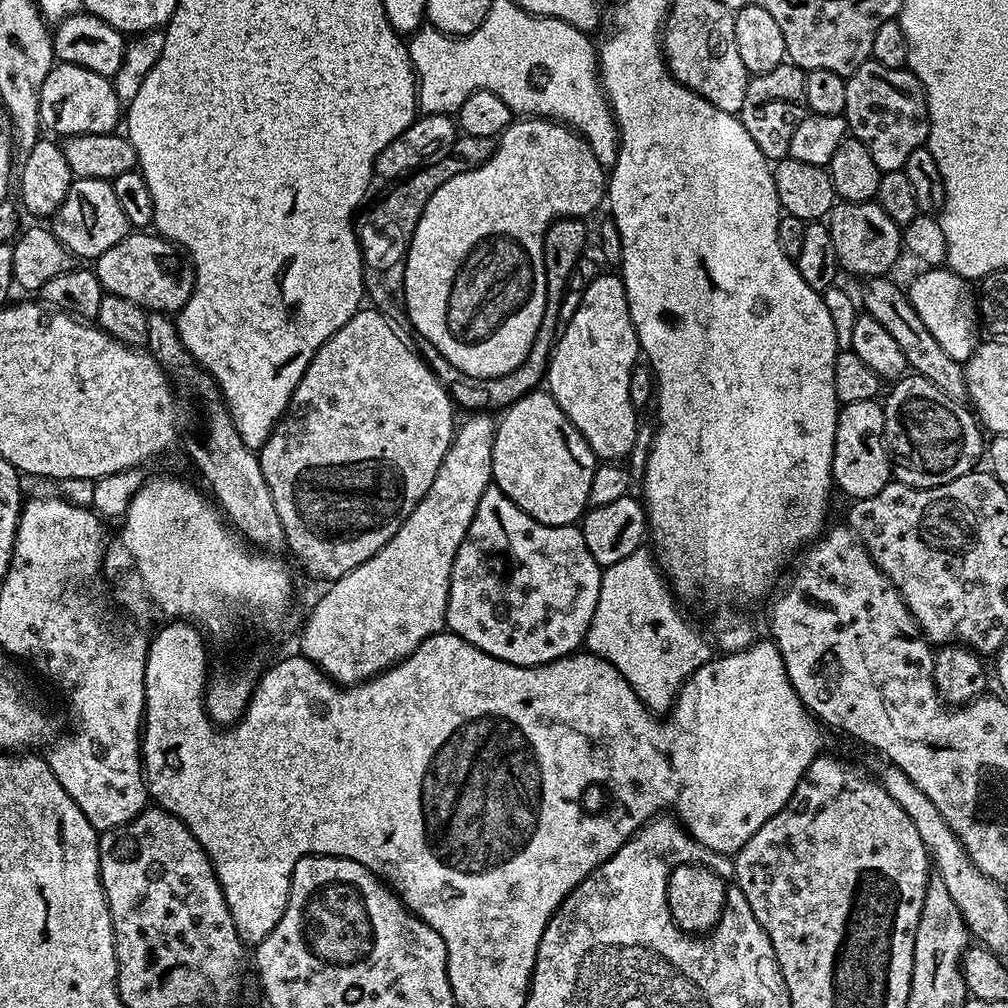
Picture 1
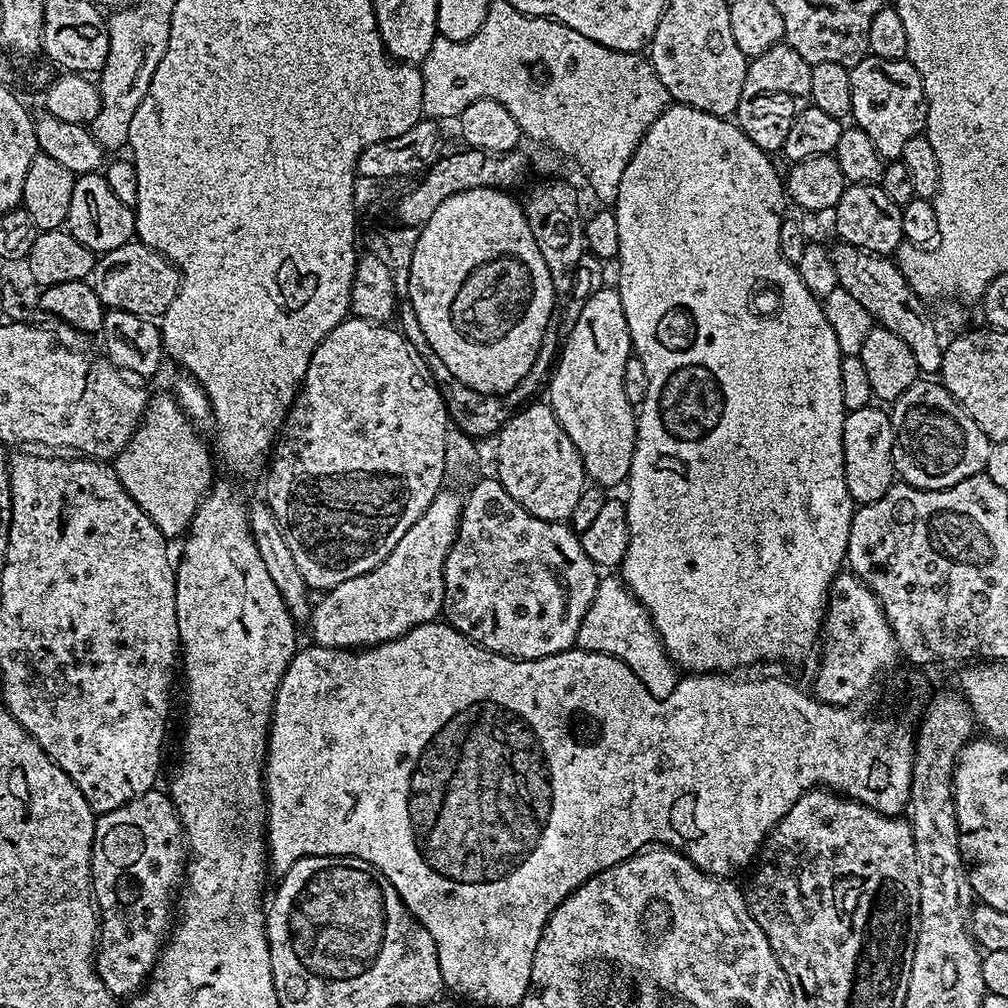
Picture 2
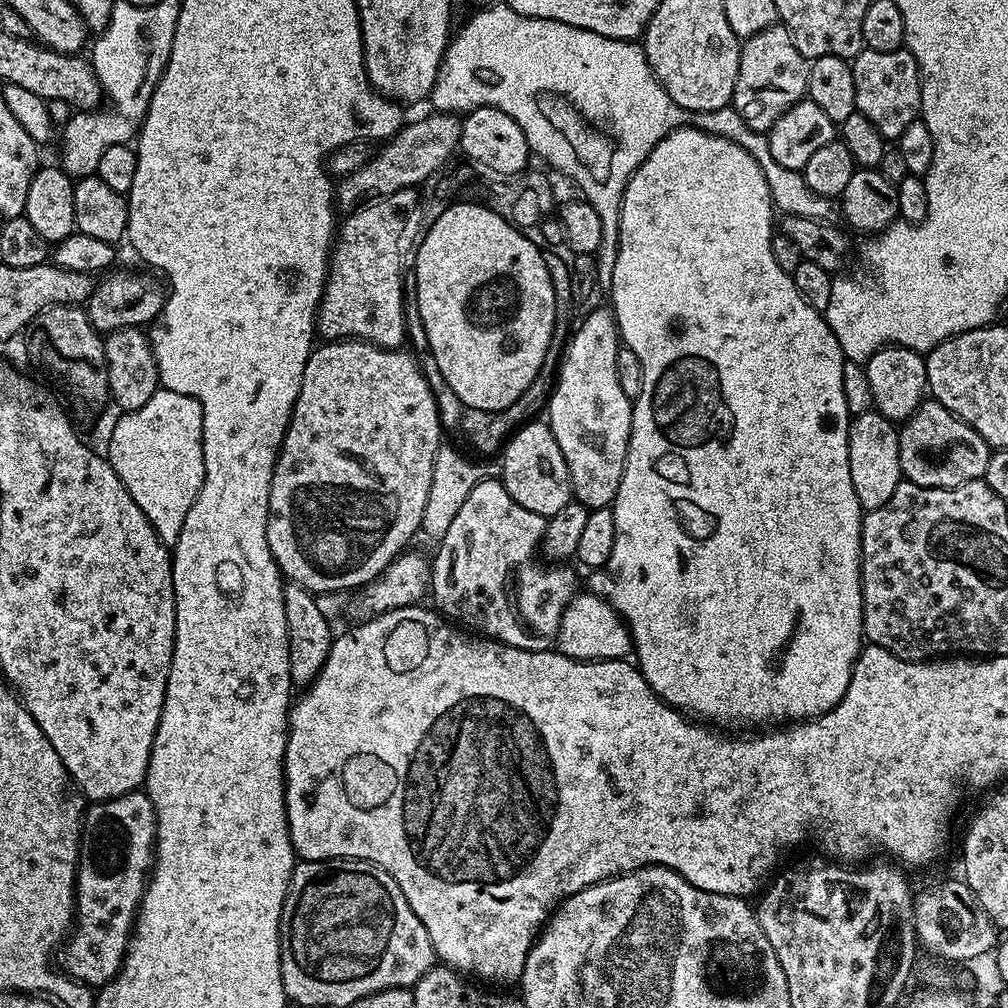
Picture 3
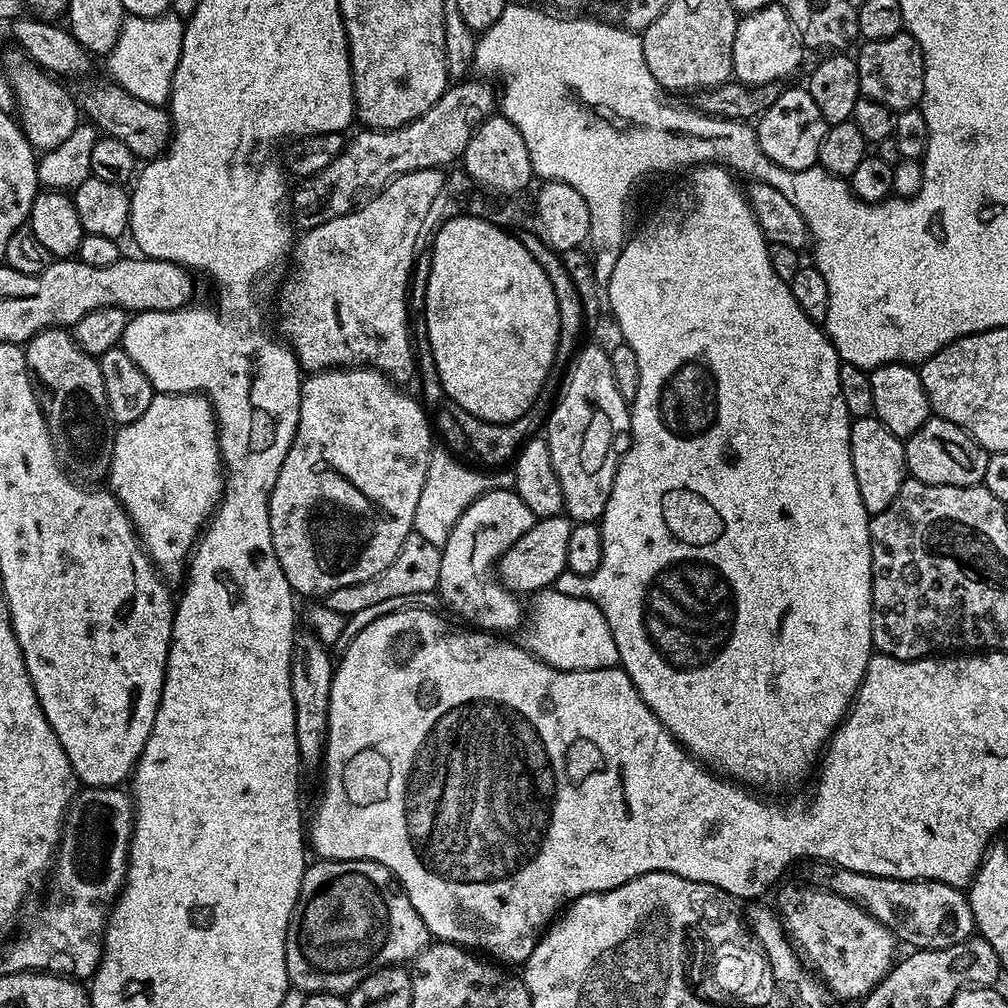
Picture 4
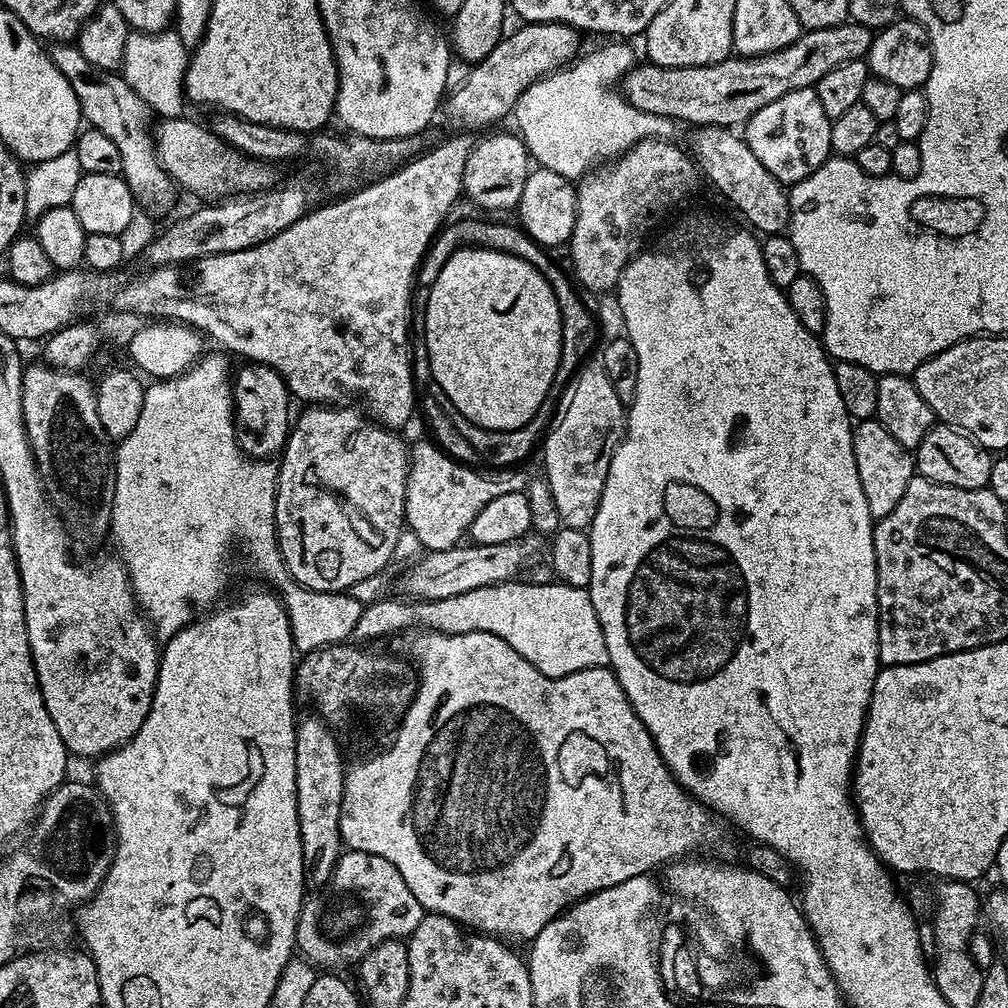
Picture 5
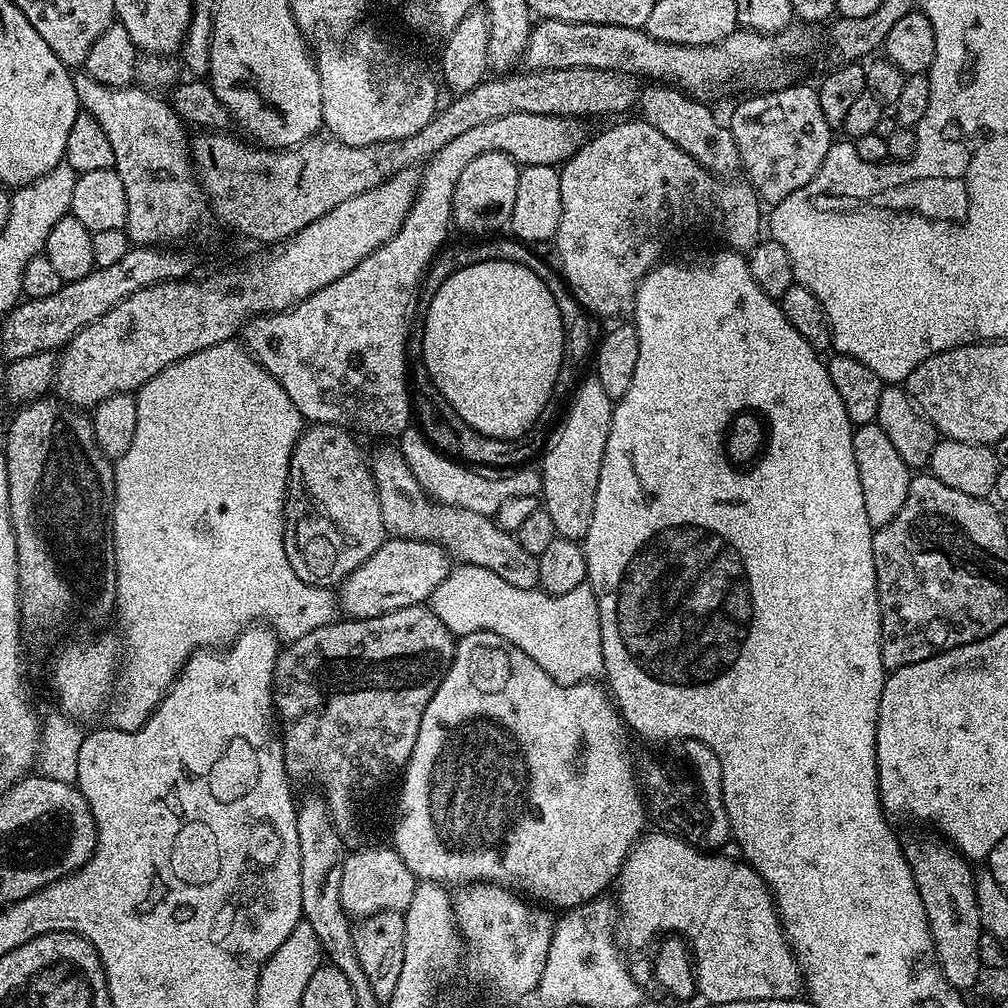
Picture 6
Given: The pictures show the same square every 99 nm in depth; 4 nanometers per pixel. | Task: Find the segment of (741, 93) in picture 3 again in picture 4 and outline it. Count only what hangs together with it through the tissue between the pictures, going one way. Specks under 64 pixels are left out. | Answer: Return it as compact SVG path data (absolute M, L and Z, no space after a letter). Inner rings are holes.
M769 2L762 6L762 10L745 12L737 19L732 51L732 75L739 83L749 86L776 86L779 80L784 80L799 70L804 55L806 49L800 43L800 35L794 30L794 22L790 22L786 10L782 10L778 2Z

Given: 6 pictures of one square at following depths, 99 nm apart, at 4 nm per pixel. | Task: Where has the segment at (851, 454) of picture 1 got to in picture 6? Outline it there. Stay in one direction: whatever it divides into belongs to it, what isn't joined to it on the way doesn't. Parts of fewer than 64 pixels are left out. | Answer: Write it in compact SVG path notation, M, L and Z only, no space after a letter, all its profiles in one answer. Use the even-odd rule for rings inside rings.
M875 422L859 425L852 433L854 446L854 462L858 466L858 478L862 482L862 502L866 506L866 518L873 529L894 522L894 518L902 510L902 502L906 502L906 494L910 490L914 472L902 462L898 450L894 450L890 438Z

